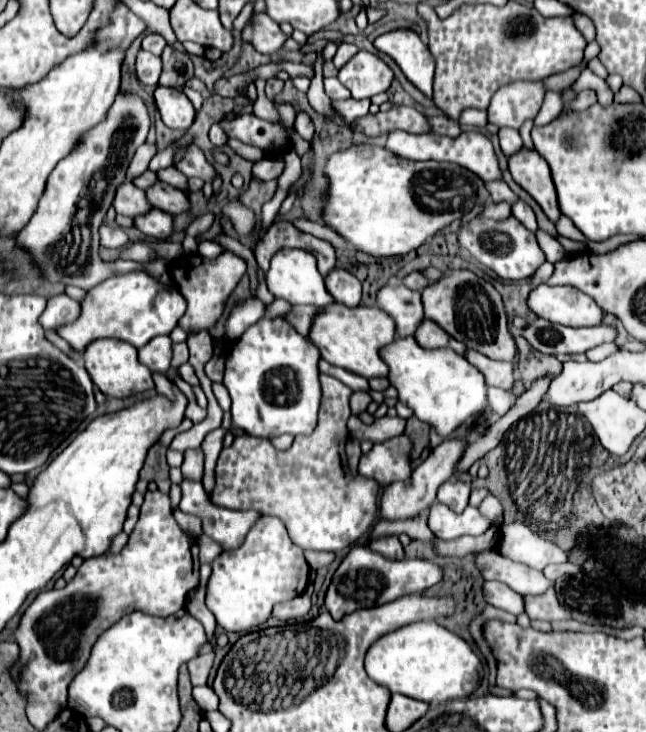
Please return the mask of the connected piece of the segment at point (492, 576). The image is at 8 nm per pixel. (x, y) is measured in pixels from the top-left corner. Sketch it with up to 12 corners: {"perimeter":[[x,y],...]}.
{"perimeter":[[475,552],[485,580],[505,582],[519,594],[543,594],[543,572],[501,556]]}

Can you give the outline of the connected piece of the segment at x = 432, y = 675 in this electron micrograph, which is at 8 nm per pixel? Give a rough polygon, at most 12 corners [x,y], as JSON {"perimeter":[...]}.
{"perimeter":[[437,622],[367,650],[365,670],[423,702],[467,698],[477,654]]}

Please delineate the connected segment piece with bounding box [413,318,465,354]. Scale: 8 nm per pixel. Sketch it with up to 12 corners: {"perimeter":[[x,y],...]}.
{"perimeter":[[421,322],[413,336],[423,348],[453,348],[465,344],[453,340],[435,322]]}

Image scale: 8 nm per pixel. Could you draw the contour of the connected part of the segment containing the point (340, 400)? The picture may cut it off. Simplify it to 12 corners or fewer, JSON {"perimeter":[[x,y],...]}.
{"perimeter":[[321,374],[317,428],[237,436],[211,500],[277,516],[303,550],[369,532],[379,486],[343,466],[351,388]]}

